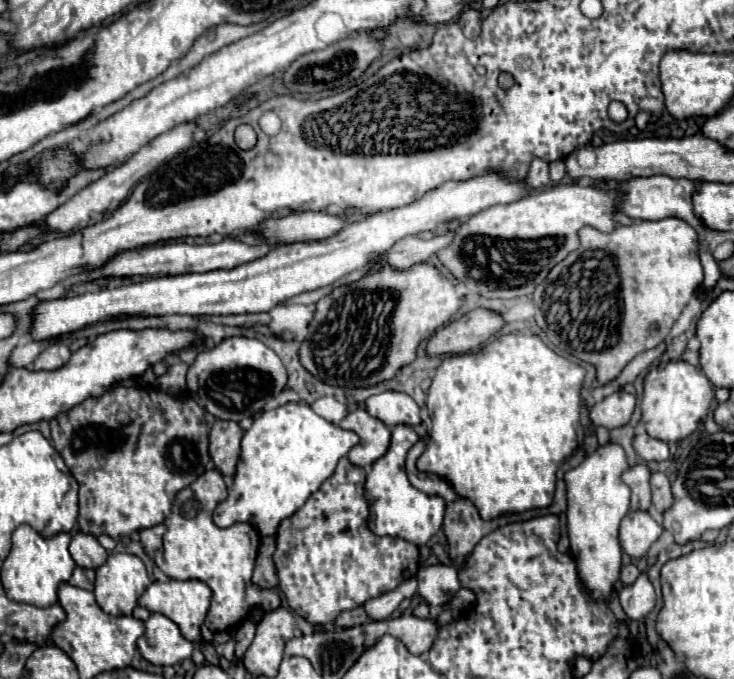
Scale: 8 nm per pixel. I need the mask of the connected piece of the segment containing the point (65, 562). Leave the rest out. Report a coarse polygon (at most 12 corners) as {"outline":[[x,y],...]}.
{"outline":[[28,524],[2,564],[6,596],[40,608],[76,564],[70,534],[44,538]]}

